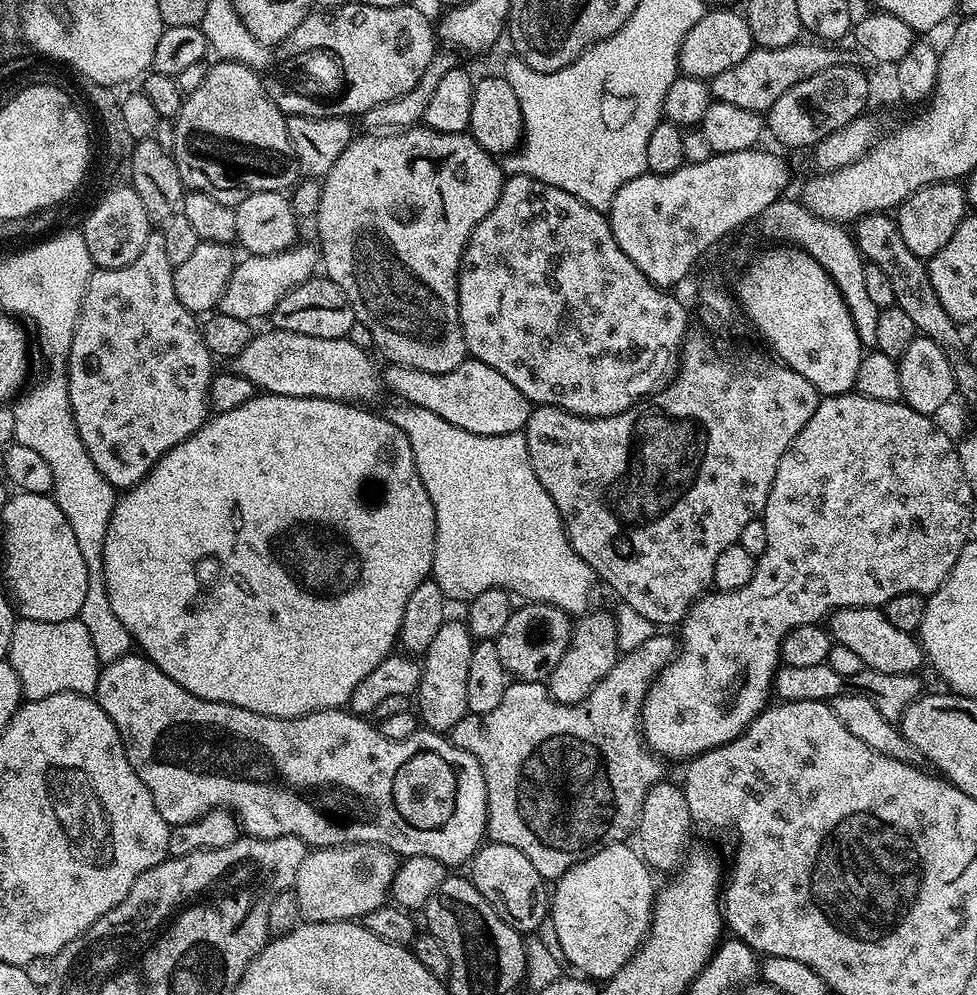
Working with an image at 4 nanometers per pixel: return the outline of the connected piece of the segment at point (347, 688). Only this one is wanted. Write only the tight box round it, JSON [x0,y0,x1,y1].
[104,394,436,718]

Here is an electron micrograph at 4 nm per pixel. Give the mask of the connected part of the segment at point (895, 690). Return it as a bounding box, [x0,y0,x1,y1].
[774,663,922,722]

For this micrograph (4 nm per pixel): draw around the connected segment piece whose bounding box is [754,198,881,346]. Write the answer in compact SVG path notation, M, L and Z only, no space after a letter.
M781 198L770 202L770 206L766 206L766 210L762 210L762 214L756 217L754 224L755 227L773 232L780 239L777 241L788 246L795 246L806 254L810 254L814 262L818 262L818 266L822 266L822 270L826 270L826 274L830 274L830 278L838 286L850 312L850 318L853 319L854 330L858 334L860 343L865 346L875 345L878 338L878 314L881 308L874 306L874 301L869 298L866 291L864 278L866 261L856 249L853 233L843 224L835 224L833 220L818 218L805 208L799 199Z

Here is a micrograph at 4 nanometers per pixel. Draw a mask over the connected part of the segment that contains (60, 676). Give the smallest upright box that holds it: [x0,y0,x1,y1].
[6,618,102,700]

